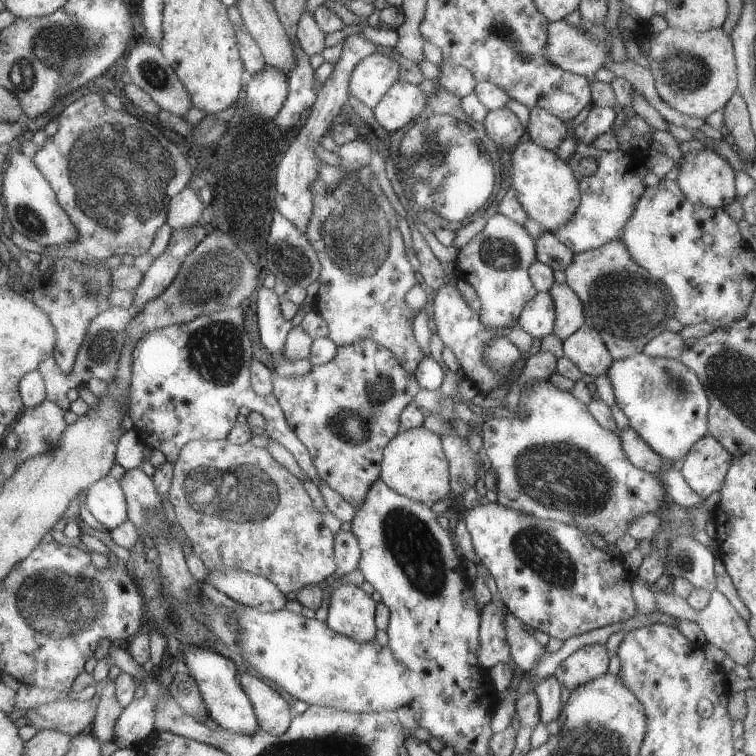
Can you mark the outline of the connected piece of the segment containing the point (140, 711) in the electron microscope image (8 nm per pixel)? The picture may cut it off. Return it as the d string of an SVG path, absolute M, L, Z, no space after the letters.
M144 695L141 699L134 699L118 716L115 724L114 743L120 749L136 749L138 744L146 740L154 731L155 702Z

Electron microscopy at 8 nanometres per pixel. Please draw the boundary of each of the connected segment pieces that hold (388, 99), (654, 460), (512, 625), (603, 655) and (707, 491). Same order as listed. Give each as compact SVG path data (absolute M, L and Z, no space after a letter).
M396 81L373 112L382 128L393 133L413 125L427 107L428 99L418 85Z
M632 427L618 430L618 434L626 456L630 462L634 463L634 466L645 470L647 473L660 474L664 466L662 457L656 454Z
M510 611L505 614L506 642L515 666L527 673L546 649L524 628L524 623Z
M606 645L583 646L566 656L554 671L554 676L572 692L577 686L608 673L610 654Z
M708 434L687 455L682 476L696 494L708 498L720 492L733 457L718 440Z

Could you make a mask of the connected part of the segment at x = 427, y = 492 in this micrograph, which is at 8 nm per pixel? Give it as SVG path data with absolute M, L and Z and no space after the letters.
M423 426L400 431L383 450L380 478L398 494L428 505L451 494L449 460L440 435Z

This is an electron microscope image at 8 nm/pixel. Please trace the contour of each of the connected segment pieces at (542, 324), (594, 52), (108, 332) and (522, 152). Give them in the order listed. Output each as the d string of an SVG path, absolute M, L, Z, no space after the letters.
M538 291L522 310L517 320L522 328L534 339L542 339L555 332L555 304L549 292Z
M562 19L549 23L545 55L548 62L559 66L564 72L588 76L595 74L600 67L604 67L606 59L610 57L610 50L588 32L579 31Z
M111 306L109 309L102 311L88 327L86 338L82 342L78 351L74 366L69 373L63 373L58 366L53 354L47 356L39 365L38 371L44 378L44 388L47 390L47 399L55 402L62 410L69 410L69 401L66 396L71 388L79 389L86 386L92 378L98 380L111 381L116 376L119 358L123 346L125 345L125 328L132 318L132 311L123 307Z
M532 140L518 143L510 153L513 159L511 186L516 189L526 214L548 231L555 231L570 222L580 206L581 188L567 161Z

